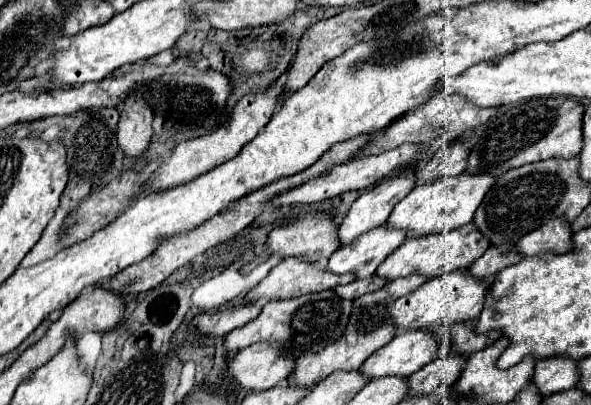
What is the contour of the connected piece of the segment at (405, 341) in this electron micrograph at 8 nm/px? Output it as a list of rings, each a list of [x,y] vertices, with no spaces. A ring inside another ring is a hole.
[[[432,329],[400,331],[388,345],[372,353],[360,371],[370,379],[378,379],[382,375],[410,377],[430,363],[442,351],[440,347],[442,345],[436,341]]]

